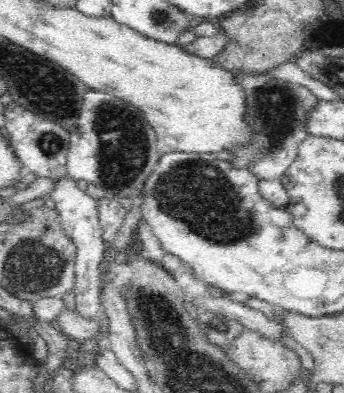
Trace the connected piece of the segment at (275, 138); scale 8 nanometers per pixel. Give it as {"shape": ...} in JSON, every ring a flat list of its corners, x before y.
{"shape":[[239,74,238,82,244,92,246,128,251,138,248,141,239,144,239,146,229,147,229,161,237,170,248,170,257,179,277,180,291,166,296,159,299,150,299,144,307,140,309,134,309,117,320,106,321,98,317,98,307,86,287,82,287,80,275,80,271,74]]}

